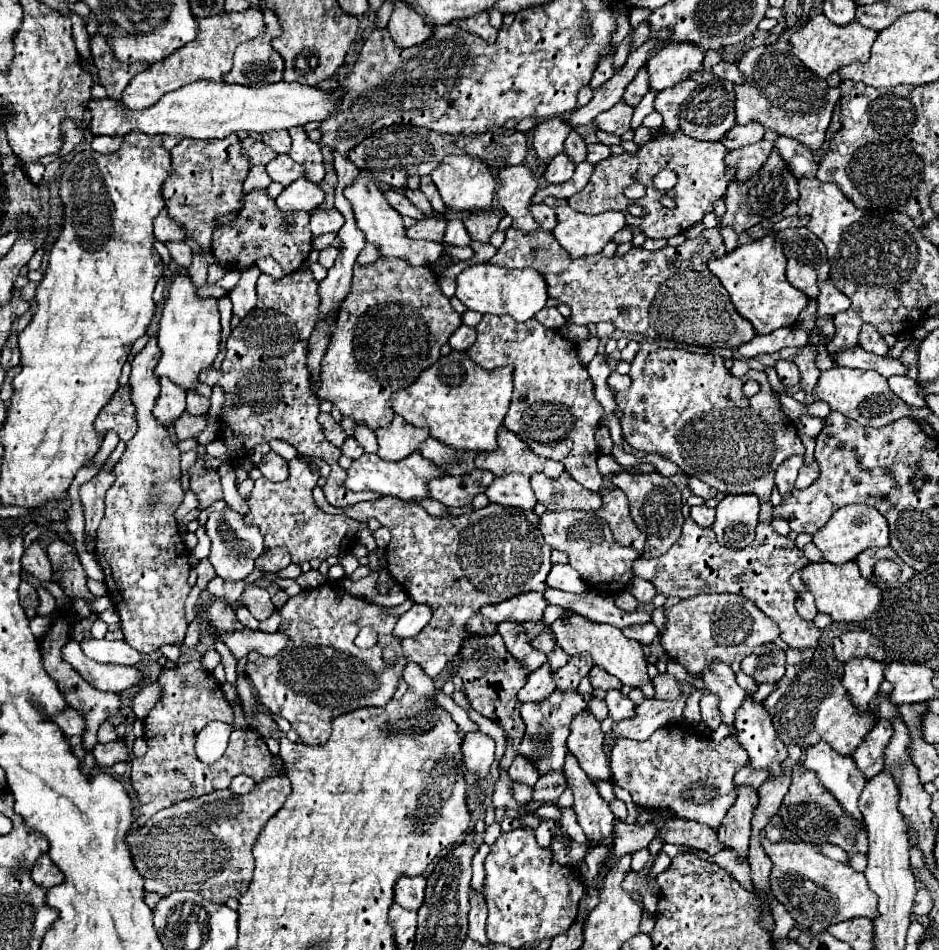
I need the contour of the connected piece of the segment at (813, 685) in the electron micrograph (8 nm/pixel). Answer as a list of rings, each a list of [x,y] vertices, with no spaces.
[[[818,640],[818,646],[816,646],[816,652],[812,656],[812,660],[806,660],[802,664],[794,664],[794,666],[786,666],[786,674],[782,678],[782,682],[778,682],[778,690],[772,692],[766,700],[764,700],[764,706],[770,710],[770,716],[772,716],[772,722],[774,722],[774,728],[778,730],[778,736],[784,738],[784,744],[798,744],[802,748],[814,744],[814,742],[820,742],[820,740],[826,740],[832,744],[834,750],[838,750],[840,754],[854,754],[854,750],[858,748],[858,744],[862,742],[862,738],[870,732],[870,726],[874,726],[874,716],[870,716],[870,710],[866,712],[860,712],[846,688],[842,686],[842,662],[834,660],[834,652],[832,652],[832,642],[826,642],[824,646],[820,646],[820,640]]]

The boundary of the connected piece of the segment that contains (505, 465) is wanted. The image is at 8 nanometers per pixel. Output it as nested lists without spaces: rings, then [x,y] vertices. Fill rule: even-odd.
[[[504,426],[498,430],[498,448],[494,452],[478,452],[474,460],[476,468],[490,470],[494,476],[506,474],[532,476],[536,472],[544,472],[546,476],[556,478],[564,472],[562,462],[536,456],[518,434],[506,430]]]

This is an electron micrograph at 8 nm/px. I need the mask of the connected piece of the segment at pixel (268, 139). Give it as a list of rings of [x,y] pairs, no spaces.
[[[286,130],[266,132],[266,134],[262,134],[262,142],[268,144],[278,154],[288,154],[288,150],[290,150],[290,136],[288,136]]]

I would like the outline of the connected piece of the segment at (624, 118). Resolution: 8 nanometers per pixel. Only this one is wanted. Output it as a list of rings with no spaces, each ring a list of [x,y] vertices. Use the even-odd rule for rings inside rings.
[[[620,100],[616,106],[612,106],[612,110],[606,110],[602,114],[598,114],[598,118],[594,120],[596,126],[600,130],[606,130],[606,132],[612,132],[616,136],[622,136],[628,128],[630,128],[630,118],[632,118],[632,108]]]

